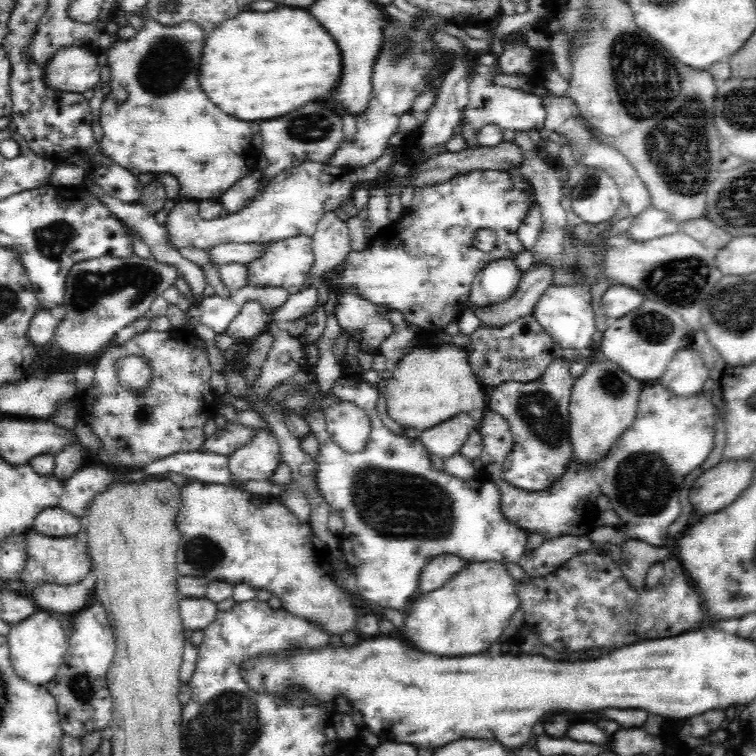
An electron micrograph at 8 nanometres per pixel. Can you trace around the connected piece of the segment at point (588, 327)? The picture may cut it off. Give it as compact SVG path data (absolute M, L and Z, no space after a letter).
M588 284L550 285L538 300L531 316L544 328L546 334L563 349L582 350L582 348L592 348L592 339L597 331L590 294Z

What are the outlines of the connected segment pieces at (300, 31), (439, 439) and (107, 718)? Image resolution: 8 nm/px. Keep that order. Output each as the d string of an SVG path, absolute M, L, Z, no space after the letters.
M280 6L270 12L240 11L236 18L218 25L208 34L206 54L202 54L202 88L210 94L210 100L226 114L246 122L278 118L308 102L332 100L336 82L342 76L342 54L333 35L312 16L302 8Z
M464 413L442 423L420 433L420 442L426 449L427 456L434 454L443 461L455 459L461 446L475 431L476 424L473 418Z
M96 602L76 613L64 662L50 681L48 690L57 702L58 716L64 733L81 737L93 730L107 730L113 714L113 698L107 672L116 652L116 640L105 608Z

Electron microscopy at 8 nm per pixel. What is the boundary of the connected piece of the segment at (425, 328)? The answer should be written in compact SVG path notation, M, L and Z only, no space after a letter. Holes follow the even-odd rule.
M516 168L473 170L434 186L416 188L410 207L403 209L402 220L393 222L386 232L376 235L364 250L351 250L342 260L344 267L341 273L332 268L322 279L328 281L330 288L338 288L339 294L355 290L374 305L400 312L404 321L414 324L411 330L420 330L428 336L430 332L442 330L459 317L456 314L466 307L474 278L486 265L501 258L513 260L520 252L524 252L518 226L521 226L532 208L534 198L529 179L517 174ZM480 228L490 228L496 232L497 244L494 250L484 252L474 246L474 234Z

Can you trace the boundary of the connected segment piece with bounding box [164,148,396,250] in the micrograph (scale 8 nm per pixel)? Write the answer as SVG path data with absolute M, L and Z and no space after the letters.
M386 148L377 159L366 166L352 168L352 172L346 172L345 167L332 167L330 164L319 162L299 163L298 166L286 167L286 170L274 175L245 209L230 213L224 218L204 220L199 215L199 203L184 200L177 202L168 212L164 226L168 229L172 247L178 250L188 245L206 250L226 243L272 243L290 237L311 237L321 216L340 210L344 200L352 202L352 190L356 184L362 184L364 188L373 188L378 180L389 176L394 160L394 150Z

